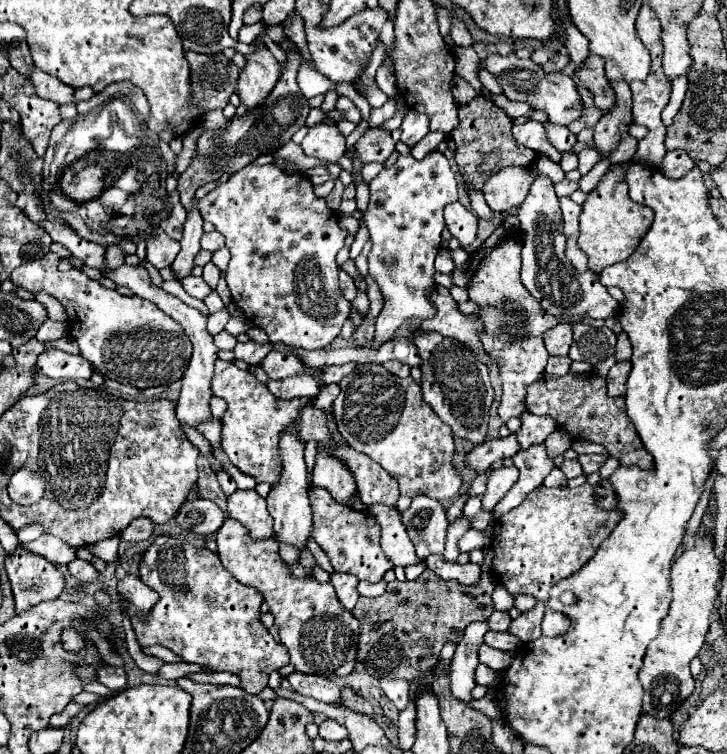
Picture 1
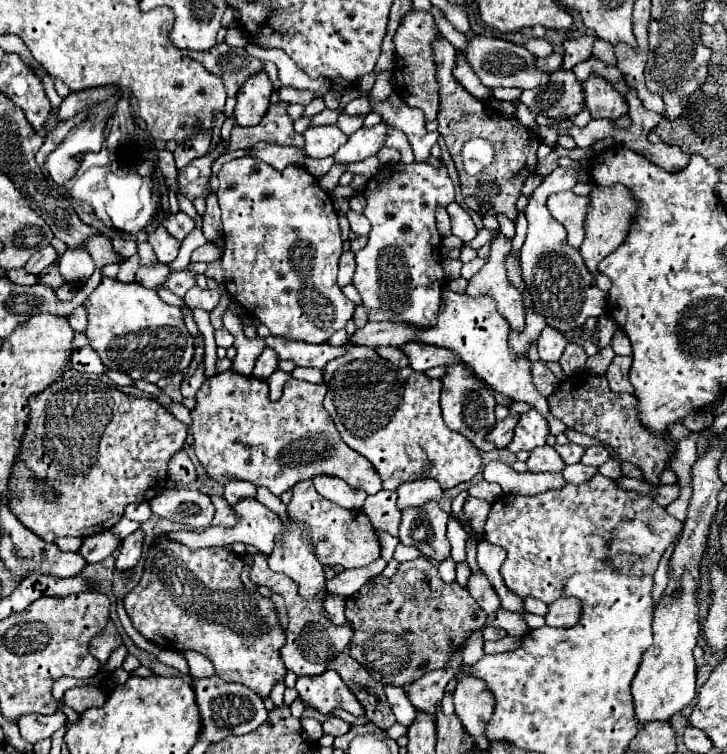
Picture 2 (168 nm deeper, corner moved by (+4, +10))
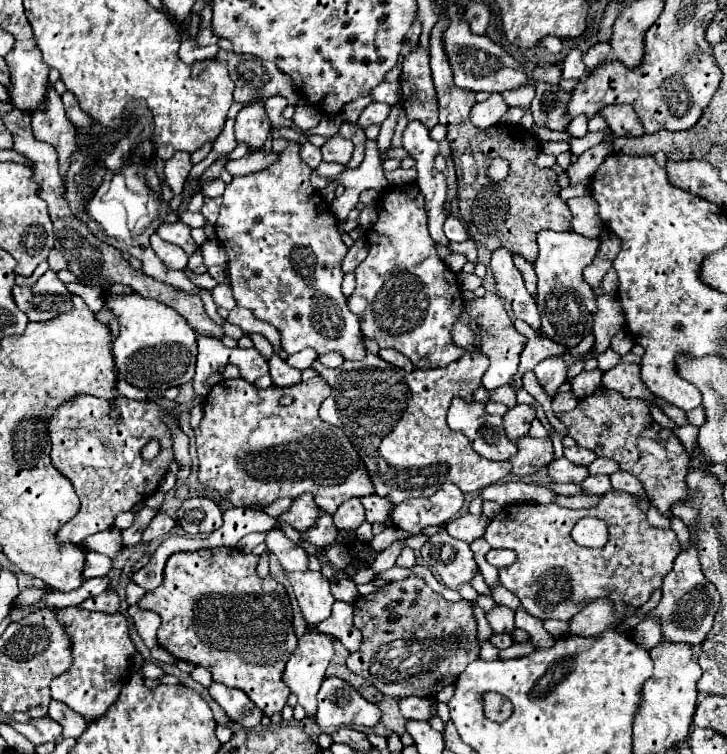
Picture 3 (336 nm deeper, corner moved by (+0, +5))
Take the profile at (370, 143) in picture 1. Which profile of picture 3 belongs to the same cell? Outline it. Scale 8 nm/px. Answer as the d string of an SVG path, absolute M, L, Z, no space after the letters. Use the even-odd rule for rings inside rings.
M320 162L320 166L316 168L316 172L322 174L322 176L336 176L336 174L340 174L344 170L346 170L346 166L334 164L334 162Z

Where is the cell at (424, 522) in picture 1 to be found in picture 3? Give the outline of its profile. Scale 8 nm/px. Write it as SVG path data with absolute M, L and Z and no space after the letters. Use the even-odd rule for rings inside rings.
M442 524L440 530L430 536L430 540L422 546L420 556L452 590L456 590L464 582L470 582L470 578L478 570L468 542L454 540L448 534L446 524Z

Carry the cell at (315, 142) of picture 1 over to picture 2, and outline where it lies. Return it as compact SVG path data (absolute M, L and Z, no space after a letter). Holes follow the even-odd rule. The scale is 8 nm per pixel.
M324 125L324 127L308 127L304 131L306 139L306 155L314 159L330 157L338 151L340 145L348 141L348 135L344 135L336 125Z

